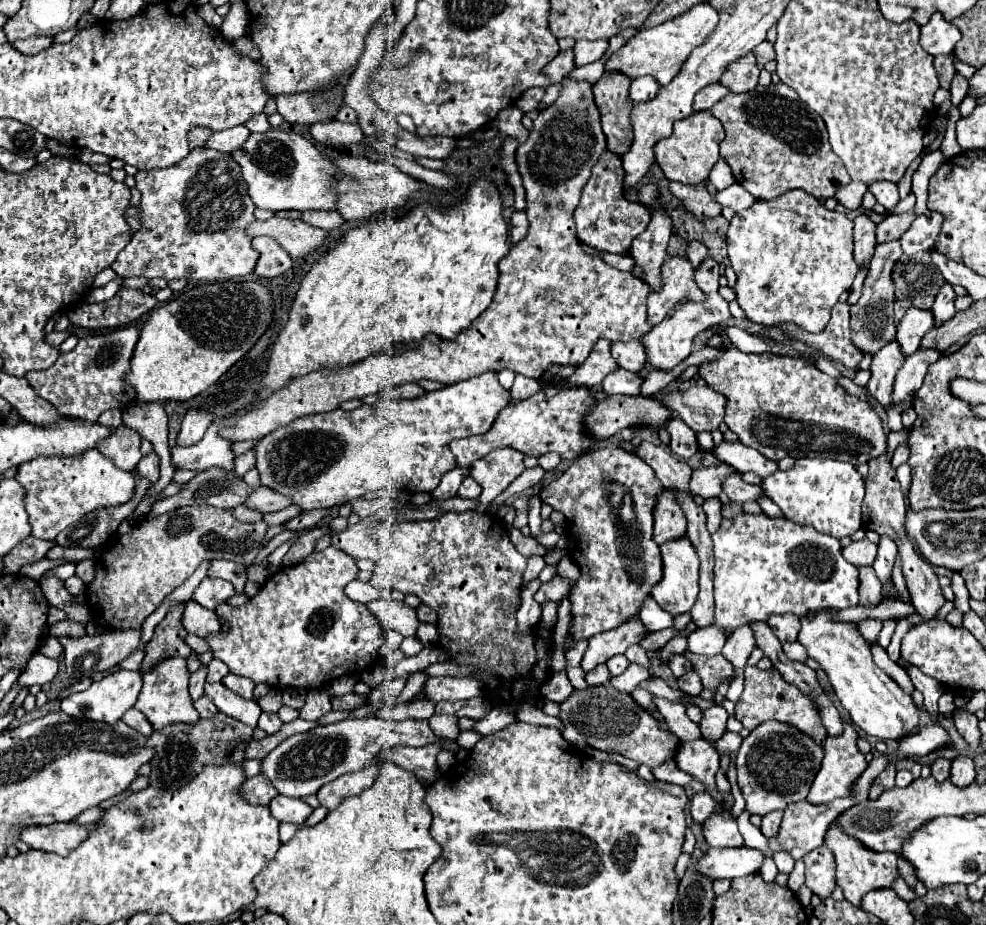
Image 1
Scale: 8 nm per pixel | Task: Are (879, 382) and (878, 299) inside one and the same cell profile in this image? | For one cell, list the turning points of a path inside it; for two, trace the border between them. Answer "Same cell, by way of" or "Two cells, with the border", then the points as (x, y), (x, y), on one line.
Two cells, with the border (873, 356), (884, 345), (886, 345), (886, 343), (893, 341), (895, 338)

